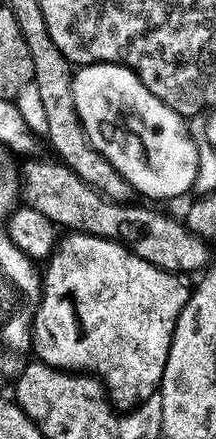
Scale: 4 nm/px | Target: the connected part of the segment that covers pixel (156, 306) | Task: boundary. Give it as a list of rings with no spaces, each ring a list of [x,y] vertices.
[[[82,233],[64,236],[56,242],[45,263],[47,272],[44,270],[41,275],[39,308],[31,324],[34,358],[61,371],[94,373],[102,379],[116,408],[135,408],[143,399],[158,392],[165,357],[169,357],[171,334],[187,300],[188,288],[183,288],[178,274],[149,265],[149,261],[137,257],[113,239]]]

